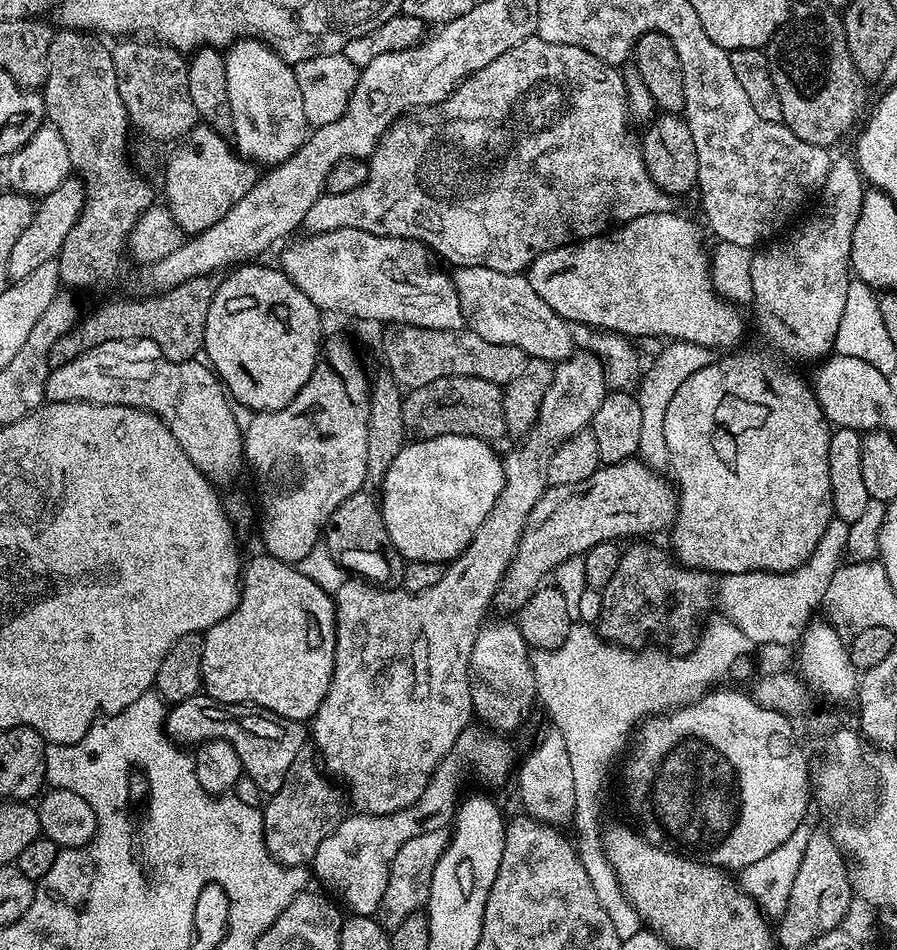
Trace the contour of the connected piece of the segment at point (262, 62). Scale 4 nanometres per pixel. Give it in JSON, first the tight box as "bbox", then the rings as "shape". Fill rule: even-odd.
{"bbox":[224,38,310,166],"shape":[[[255,38],[237,39],[227,49],[224,65],[232,115],[230,136],[236,151],[245,160],[260,166],[281,164],[293,156],[310,135],[306,110],[302,110],[302,90],[298,90],[295,67]]]}

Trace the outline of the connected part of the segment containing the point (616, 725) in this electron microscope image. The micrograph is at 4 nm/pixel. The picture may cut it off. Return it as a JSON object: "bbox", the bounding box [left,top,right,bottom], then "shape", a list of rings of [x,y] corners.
{"bbox":[531,617,756,844],"shape":[[[711,617],[703,625],[697,637],[697,644],[685,654],[669,654],[664,650],[633,650],[605,642],[595,627],[581,622],[569,628],[566,638],[557,648],[542,648],[531,653],[539,707],[541,704],[548,711],[548,716],[552,719],[551,727],[561,732],[563,741],[566,742],[567,757],[570,758],[570,770],[573,771],[574,781],[575,813],[571,819],[573,829],[577,829],[580,824],[596,824],[596,844],[604,844],[604,818],[600,794],[606,765],[619,754],[628,727],[630,732],[633,725],[653,714],[691,704],[688,699],[689,691],[696,688],[704,690],[719,683],[718,680],[731,670],[740,657],[755,653],[756,645],[752,639],[746,637],[738,626],[730,623],[727,617],[717,617]]]}

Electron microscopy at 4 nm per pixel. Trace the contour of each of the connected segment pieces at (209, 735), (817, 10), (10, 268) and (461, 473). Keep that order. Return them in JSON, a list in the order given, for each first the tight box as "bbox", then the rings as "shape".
[{"bbox":[166,694,306,794],"shape":[[[200,694],[167,709],[166,731],[168,739],[181,746],[199,746],[206,740],[230,742],[240,755],[244,775],[267,794],[278,791],[282,786],[286,770],[290,770],[290,762],[294,762],[299,748],[306,744],[306,728],[299,720],[282,718],[270,709],[258,708],[254,704],[206,702]]]},{"bbox":[766,3,865,149],"shape":[[[823,3],[800,4],[793,7],[788,21],[772,35],[766,45],[770,62],[770,78],[774,78],[774,90],[778,90],[778,102],[782,102],[782,121],[802,142],[831,149],[847,132],[856,114],[864,104],[865,81],[861,80],[850,58],[850,46],[846,46],[844,21],[835,8],[825,8]]]},{"bbox":[6,178,86,282],"shape":[[[69,178],[62,182],[62,186],[58,186],[58,190],[50,190],[50,194],[39,197],[30,226],[22,230],[18,242],[14,242],[10,250],[10,262],[6,262],[9,281],[15,282],[26,278],[33,270],[38,270],[42,262],[50,262],[59,257],[62,242],[66,242],[66,234],[74,230],[74,222],[84,208],[85,195],[86,185],[83,179]]]},{"bbox":[378,434,504,564],"shape":[[[446,434],[438,438],[430,438],[429,440],[413,439],[411,442],[405,443],[404,449],[398,454],[398,458],[394,458],[394,462],[390,462],[390,470],[386,470],[382,487],[384,493],[379,493],[378,503],[380,513],[384,519],[386,530],[390,534],[390,542],[394,542],[394,546],[399,550],[400,555],[405,561],[417,560],[418,562],[438,562],[444,564],[451,562],[460,556],[466,550],[468,543],[474,538],[474,534],[478,534],[478,526],[482,526],[482,522],[486,522],[486,514],[490,514],[490,510],[494,510],[494,502],[498,502],[498,494],[502,494],[502,486],[504,485],[504,461],[498,455],[491,443],[482,440],[477,436],[459,436],[458,434]]]}]

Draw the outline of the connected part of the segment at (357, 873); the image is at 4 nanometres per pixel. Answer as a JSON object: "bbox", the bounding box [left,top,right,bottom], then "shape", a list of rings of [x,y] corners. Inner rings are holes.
{"bbox":[311,726,514,917],"shape":[[[469,726],[458,738],[458,742],[454,742],[452,749],[444,755],[444,760],[434,770],[426,790],[422,790],[422,798],[418,798],[418,802],[394,814],[345,815],[344,821],[329,836],[322,838],[322,846],[318,846],[318,854],[314,854],[312,859],[311,871],[315,879],[317,876],[325,884],[323,887],[341,905],[348,904],[347,911],[351,915],[375,917],[379,913],[394,854],[398,854],[398,850],[402,850],[402,846],[406,846],[410,838],[418,838],[434,830],[445,830],[453,823],[458,807],[456,791],[460,788],[460,779],[464,772],[472,768],[473,774],[492,788],[506,783],[508,775],[510,780],[514,764],[512,768],[512,760],[508,757],[508,744],[500,737],[503,735],[484,726],[476,727]]]}

